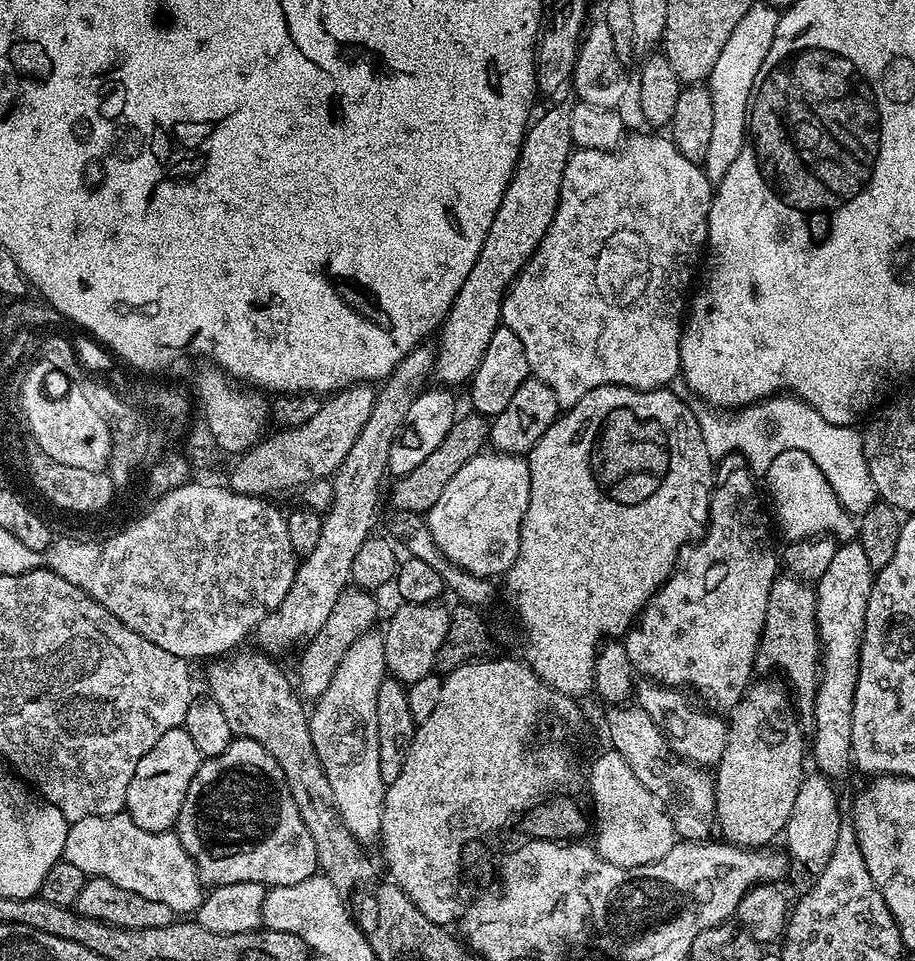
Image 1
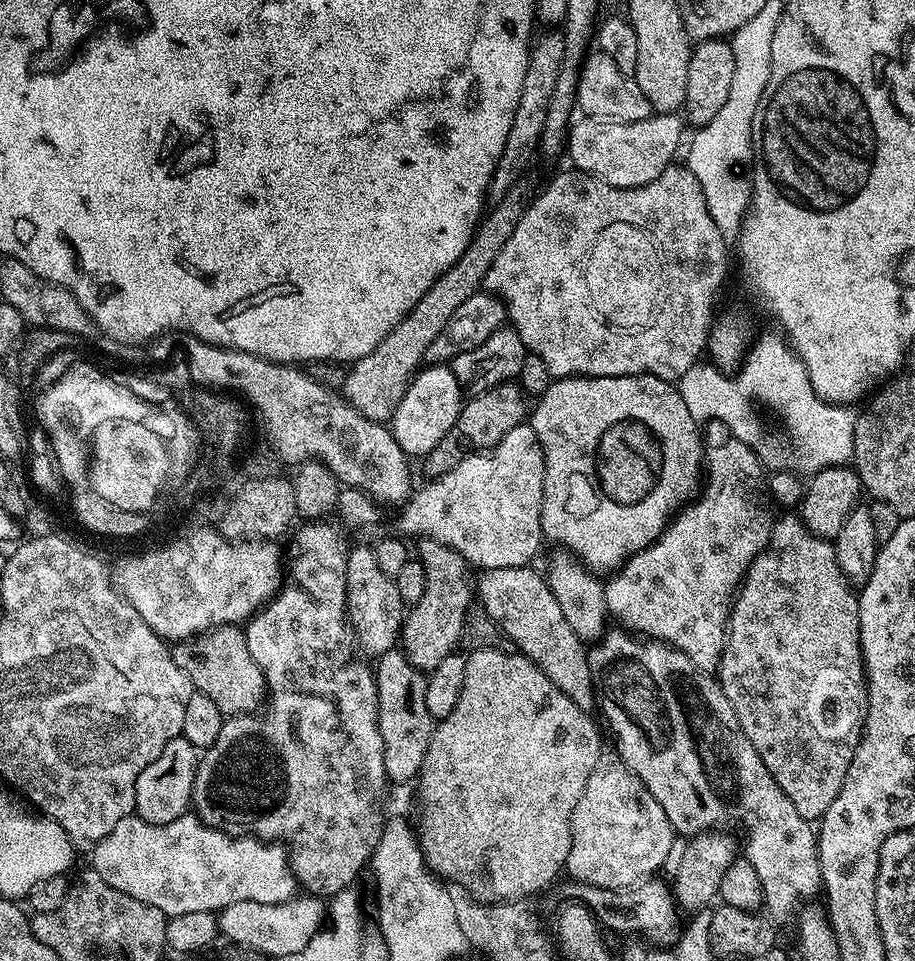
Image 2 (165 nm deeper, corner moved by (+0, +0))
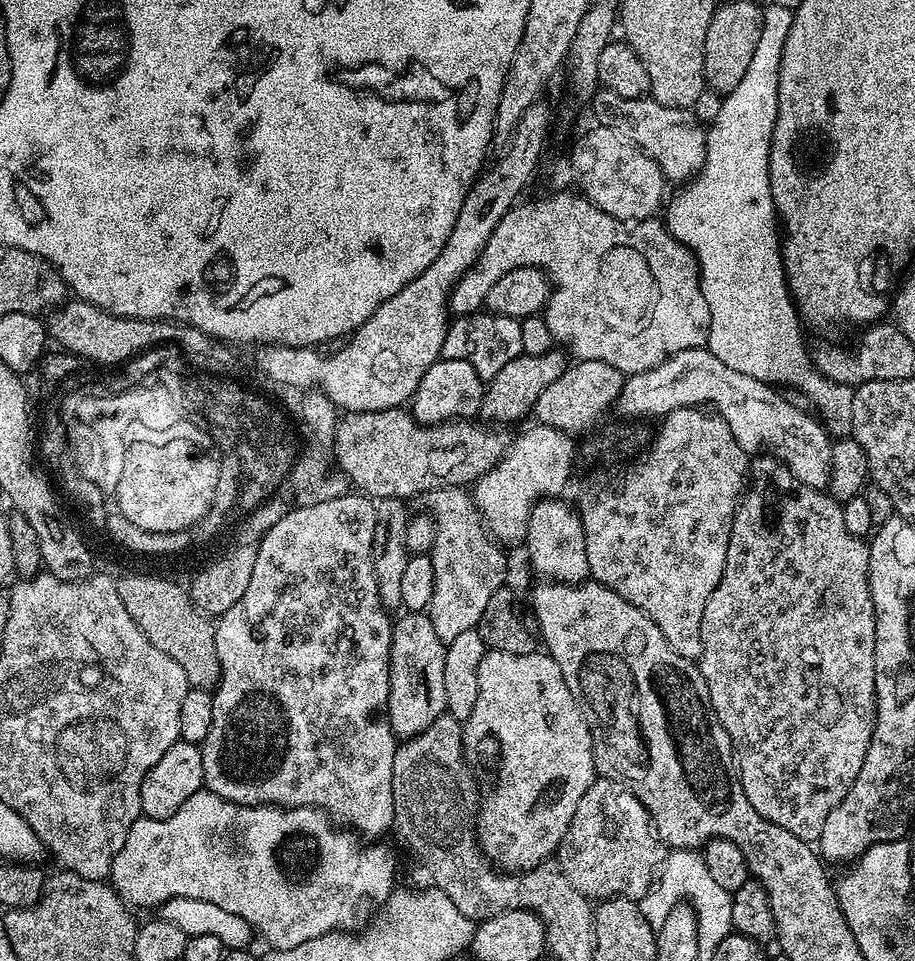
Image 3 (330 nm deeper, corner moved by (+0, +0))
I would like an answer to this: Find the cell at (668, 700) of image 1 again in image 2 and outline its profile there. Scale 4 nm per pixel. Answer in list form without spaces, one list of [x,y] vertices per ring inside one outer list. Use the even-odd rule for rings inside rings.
[[[627,630],[615,631],[605,631],[586,652],[594,704],[597,709],[600,707],[616,739],[615,754],[657,799],[666,812],[670,826],[681,837],[744,828],[742,856],[750,862],[750,866],[754,866],[762,882],[763,907],[767,915],[776,922],[787,916],[795,917],[802,906],[811,901],[808,899],[822,888],[820,859],[816,849],[818,832],[813,821],[798,814],[794,802],[782,794],[782,788],[766,770],[758,750],[754,750],[750,738],[746,738],[734,714],[734,706],[730,706],[719,680],[700,671],[695,662],[677,648],[651,638],[641,638]]]

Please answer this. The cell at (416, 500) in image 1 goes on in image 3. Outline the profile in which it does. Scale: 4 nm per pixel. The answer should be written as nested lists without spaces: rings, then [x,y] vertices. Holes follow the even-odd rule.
[[[560,350],[541,356],[521,354],[514,358],[514,362],[502,366],[502,370],[498,370],[498,374],[494,374],[494,378],[487,381],[478,413],[479,419],[493,426],[509,426],[508,424],[518,423],[523,416],[531,417],[538,398],[542,398],[542,390],[546,390],[546,386],[552,385],[557,378],[562,378],[569,366],[569,357]]]

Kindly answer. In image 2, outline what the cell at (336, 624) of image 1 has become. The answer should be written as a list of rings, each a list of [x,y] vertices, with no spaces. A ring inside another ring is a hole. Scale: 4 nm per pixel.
[[[360,544],[351,549],[346,562],[346,594],[348,595],[348,623],[354,629],[354,639],[372,658],[379,658],[397,647],[400,629],[404,627],[406,606],[402,594],[398,594],[395,579],[386,575],[378,566],[375,547]]]

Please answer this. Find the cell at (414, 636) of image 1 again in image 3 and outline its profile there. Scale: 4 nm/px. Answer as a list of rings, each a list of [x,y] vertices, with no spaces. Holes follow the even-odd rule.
[[[467,487],[435,488],[424,493],[422,503],[428,507],[425,508],[427,515],[436,524],[434,546],[430,553],[434,566],[434,594],[426,615],[434,626],[434,634],[447,642],[479,625],[482,610],[486,610],[494,590],[505,587],[504,571],[508,564],[504,561],[505,549],[484,527]]]

